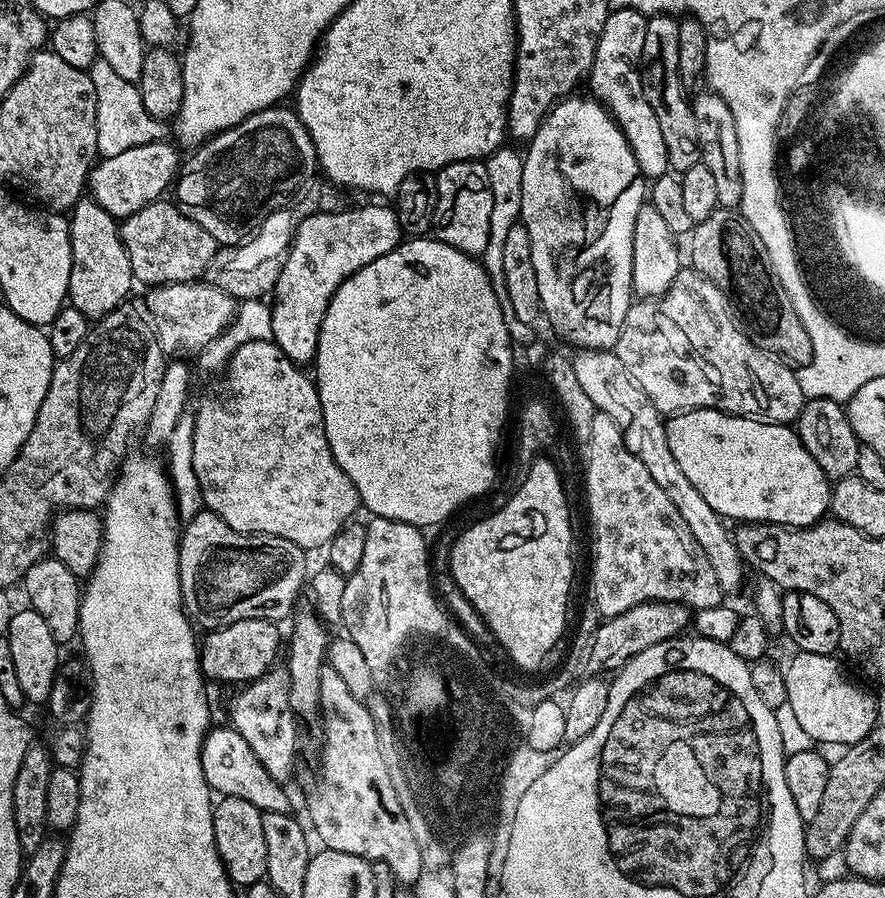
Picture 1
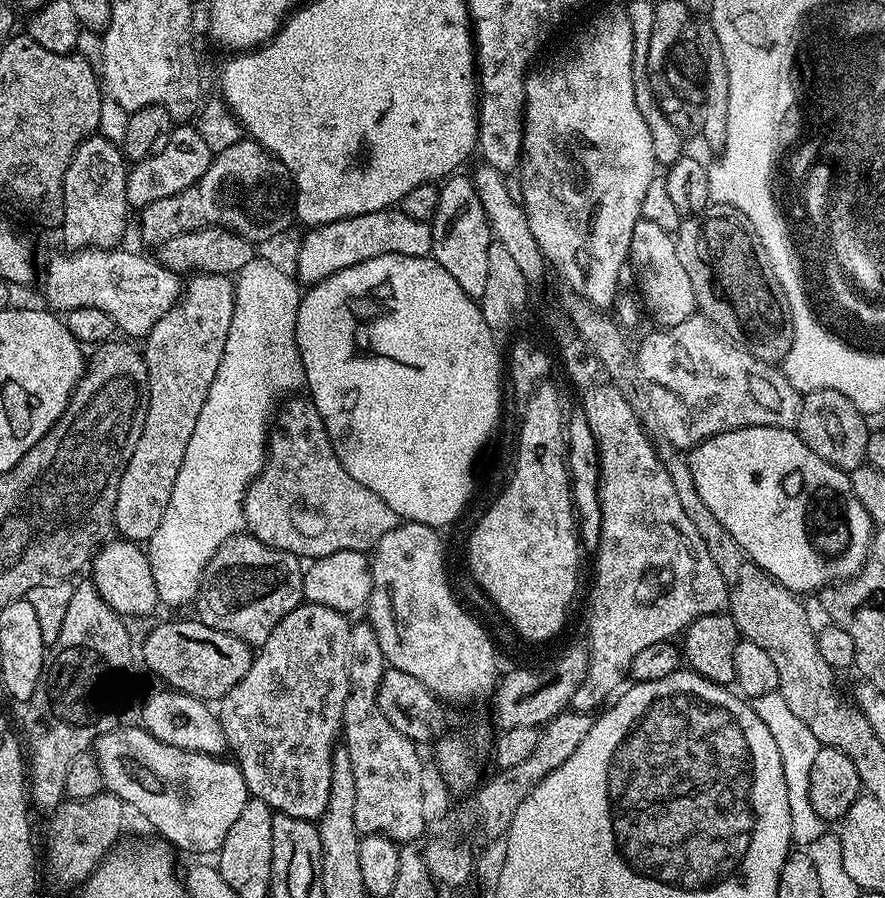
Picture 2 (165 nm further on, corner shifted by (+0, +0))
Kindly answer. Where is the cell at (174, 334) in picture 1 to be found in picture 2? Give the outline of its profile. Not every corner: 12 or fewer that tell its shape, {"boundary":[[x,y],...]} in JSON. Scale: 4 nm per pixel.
{"boundary":[[82,248],[43,265],[61,313],[94,306],[143,338],[176,305],[176,272]]}

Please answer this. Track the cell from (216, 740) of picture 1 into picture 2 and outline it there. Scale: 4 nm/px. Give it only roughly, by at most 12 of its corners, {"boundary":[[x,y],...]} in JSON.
{"boundary":[[175,690],[152,692],[142,727],[170,746],[223,757],[219,715]]}

